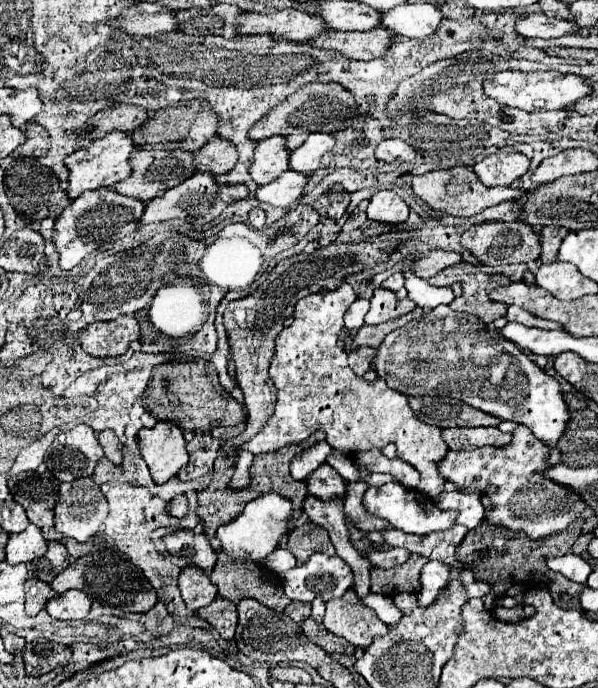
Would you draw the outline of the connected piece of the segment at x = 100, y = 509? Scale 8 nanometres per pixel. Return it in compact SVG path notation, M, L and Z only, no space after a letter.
M91 477L75 479L71 483L61 483L59 499L57 499L53 511L55 511L55 529L65 537L77 539L79 543L85 543L89 537L93 537L109 513L107 511L107 499L101 493L99 485Z

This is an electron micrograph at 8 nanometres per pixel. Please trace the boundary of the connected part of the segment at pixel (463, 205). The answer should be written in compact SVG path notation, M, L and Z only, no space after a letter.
M453 167L453 169L441 169L441 171L429 171L425 175L413 177L413 193L421 197L431 209L445 211L455 217L471 217L481 213L483 209L497 205L501 201L521 199L525 193L515 187L485 187L471 167Z

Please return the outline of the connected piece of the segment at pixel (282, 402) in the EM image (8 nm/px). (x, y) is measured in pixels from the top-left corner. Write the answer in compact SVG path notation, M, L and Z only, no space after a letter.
M343 283L339 289L329 293L313 293L297 301L295 305L295 321L291 327L283 329L275 339L275 353L269 367L269 377L277 387L277 403L275 413L267 421L267 425L247 443L241 445L241 449L251 451L253 455L259 453L271 453L273 449L281 449L287 445L299 445L303 443L311 433L325 431L327 443L345 453L353 451L367 451L373 447L385 447L389 443L395 443L399 459L407 461L421 473L419 491L427 497L437 497L443 491L443 485L447 483L443 475L439 475L437 463L443 461L447 453L447 445L441 439L441 429L433 425L425 425L419 421L411 407L407 405L407 397L399 391L393 391L387 387L383 379L377 379L375 383L367 383L365 379L359 379L348 365L348 353L340 345L338 334L343 329L343 315L351 307L351 303L357 299L353 287L349 283Z

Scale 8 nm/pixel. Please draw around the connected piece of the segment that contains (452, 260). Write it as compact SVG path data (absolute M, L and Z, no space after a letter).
M435 249L435 251L431 251L427 257L417 259L417 261L413 263L413 273L415 273L417 277L421 277L421 279L429 279L429 277L433 277L435 273L439 273L441 269L451 267L451 265L455 265L455 263L459 263L459 261L461 261L461 255L451 253L451 251L439 251L439 249Z

